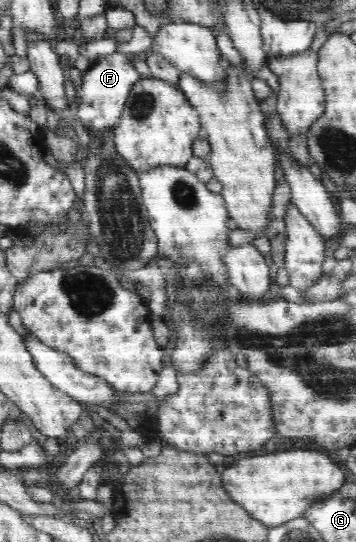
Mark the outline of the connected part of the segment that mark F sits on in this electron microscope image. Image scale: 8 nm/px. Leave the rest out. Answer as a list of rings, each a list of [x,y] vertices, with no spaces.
[[[115,52],[99,57],[84,72],[80,91],[81,103],[75,114],[90,134],[100,134],[101,131],[115,128],[121,118],[134,84],[143,77],[133,67],[133,58],[134,56],[131,54],[124,55]]]

